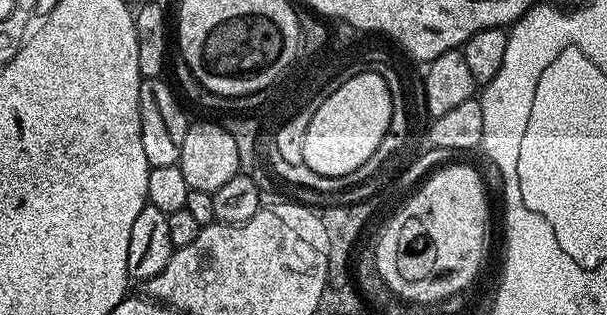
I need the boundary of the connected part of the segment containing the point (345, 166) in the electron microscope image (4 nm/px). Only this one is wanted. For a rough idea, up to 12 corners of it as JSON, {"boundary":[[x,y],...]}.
{"boundary":[[373,71],[317,108],[301,162],[325,177],[365,164],[390,128]]}

